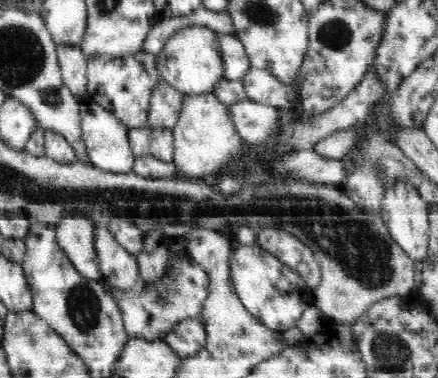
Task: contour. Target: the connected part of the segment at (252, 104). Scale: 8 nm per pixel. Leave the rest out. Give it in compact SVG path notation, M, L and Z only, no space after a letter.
M243 98L228 105L228 115L245 144L263 144L277 132L279 108Z

